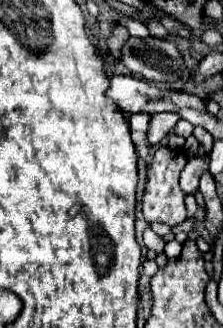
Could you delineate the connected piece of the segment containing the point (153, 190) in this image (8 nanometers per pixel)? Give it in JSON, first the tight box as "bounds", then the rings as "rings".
{"bounds":[142,157,186,225],"rings":[[[154,157],[154,163],[148,169],[148,183],[142,203],[148,223],[162,221],[178,225],[186,219],[186,195],[178,185],[178,177],[186,161],[186,157]]]}

